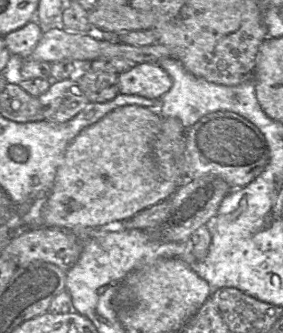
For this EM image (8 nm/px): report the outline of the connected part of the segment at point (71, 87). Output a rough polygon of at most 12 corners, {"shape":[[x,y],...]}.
{"shape":[[76,77],[38,98],[44,120],[74,118],[90,103]]}

